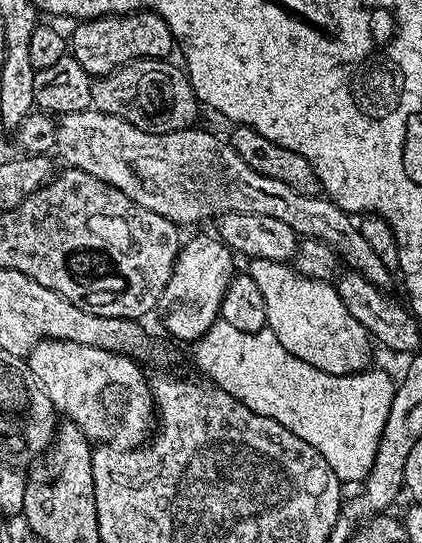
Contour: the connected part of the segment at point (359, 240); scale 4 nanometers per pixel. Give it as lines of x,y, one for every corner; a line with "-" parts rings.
92,107
81,110
80,113
64,113
55,121
54,152
60,153
70,168
85,171
117,187
117,191
121,191
141,207
157,211
157,215
165,215
165,219
174,221
180,227
195,225
202,217
215,219
224,213
269,215
269,219
278,219
279,222
293,227
293,231
299,234
300,238
312,237
314,241
325,243
350,272
361,274
378,289
388,288
387,284
393,277
392,270
387,269
385,263
381,263
377,251
373,251
373,246
365,239
365,235
361,235
352,214
334,205
326,196
297,195
297,191
293,191
293,187
288,187
286,183
253,171
253,167
249,167
249,163
245,163
245,159
241,159
241,155
237,155
237,151
224,138
222,141
221,138
199,128
192,127
172,133
150,133
133,127
133,123
125,123
125,119
117,115
105,115

